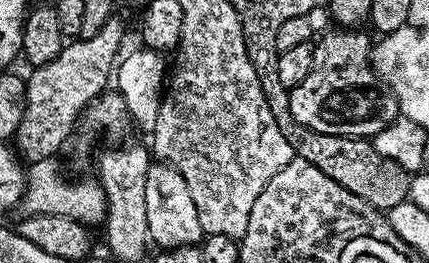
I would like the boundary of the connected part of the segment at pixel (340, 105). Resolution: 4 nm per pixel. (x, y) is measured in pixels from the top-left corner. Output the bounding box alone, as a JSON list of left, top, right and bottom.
[290,26,400,138]

